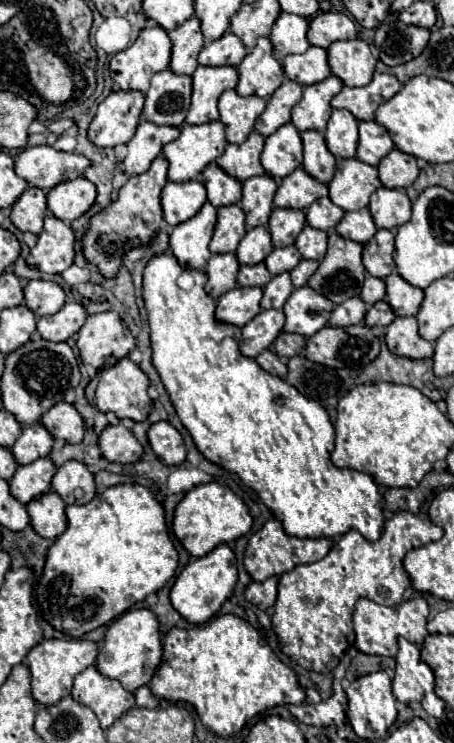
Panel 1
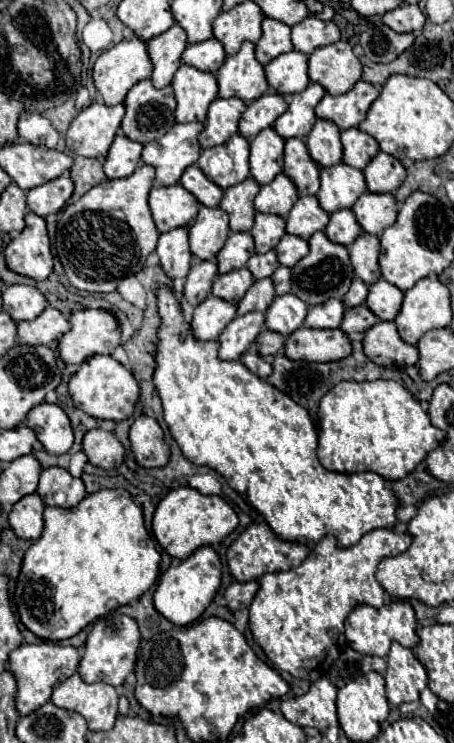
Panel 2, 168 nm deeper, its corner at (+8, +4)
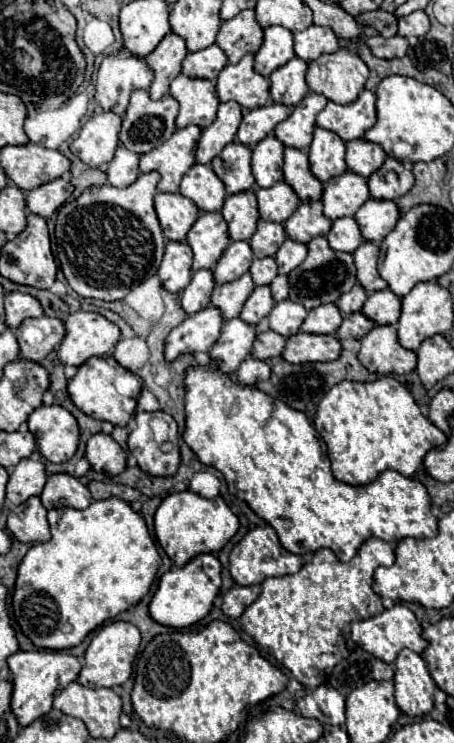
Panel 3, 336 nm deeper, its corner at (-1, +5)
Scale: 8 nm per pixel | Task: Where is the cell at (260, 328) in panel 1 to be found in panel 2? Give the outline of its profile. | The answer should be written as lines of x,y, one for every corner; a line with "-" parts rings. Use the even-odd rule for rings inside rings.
247,312
243,316
237,316
219,336
219,358
221,360
239,360
243,352
251,348
251,344
257,340
259,332
265,326
265,314
263,312

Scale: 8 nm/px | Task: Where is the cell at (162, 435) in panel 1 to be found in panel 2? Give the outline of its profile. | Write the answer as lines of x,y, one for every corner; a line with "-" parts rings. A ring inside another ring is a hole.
141,414
129,430
131,448
137,464
145,468
159,468
169,462
171,448
163,438
163,430
155,418

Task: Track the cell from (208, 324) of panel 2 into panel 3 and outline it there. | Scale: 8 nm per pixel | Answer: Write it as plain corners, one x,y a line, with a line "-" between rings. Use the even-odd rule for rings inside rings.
212,305
206,309
186,317
178,327
170,331
164,343
164,357
166,361
174,361
186,353
208,353
212,343
218,339
222,327
220,311

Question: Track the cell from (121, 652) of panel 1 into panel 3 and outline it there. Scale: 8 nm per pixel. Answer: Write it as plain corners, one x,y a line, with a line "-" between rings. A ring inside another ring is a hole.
114,621
114,623
100,627
94,633
94,637
84,653
84,665
82,665
82,671
76,681
82,683
84,687
120,687
120,685
124,685
132,673
132,663
134,663
138,645
140,645
140,631
132,623

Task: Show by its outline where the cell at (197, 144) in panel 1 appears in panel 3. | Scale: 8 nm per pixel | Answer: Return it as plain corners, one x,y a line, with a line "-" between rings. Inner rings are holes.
196,125
176,129
170,141
162,143
154,151
140,157
140,171
160,173
160,183
156,187
160,193
178,191
184,173
194,165
194,151
198,139
200,139
200,127

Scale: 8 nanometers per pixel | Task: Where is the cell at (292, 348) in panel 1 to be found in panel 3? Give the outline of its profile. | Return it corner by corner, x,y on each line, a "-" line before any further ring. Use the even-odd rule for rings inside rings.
274,331
258,333
254,339
254,345
252,345
252,357
260,359
260,361
278,357
284,349
284,343
286,343
286,339

